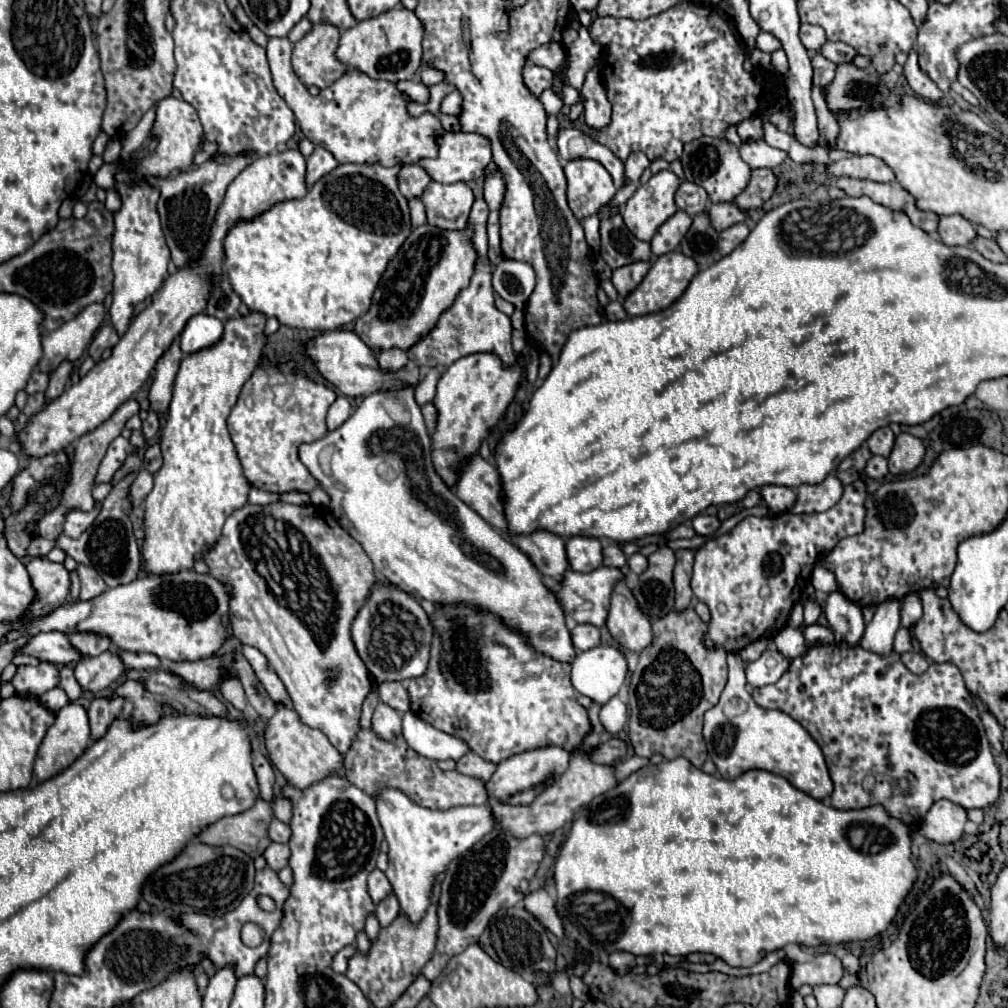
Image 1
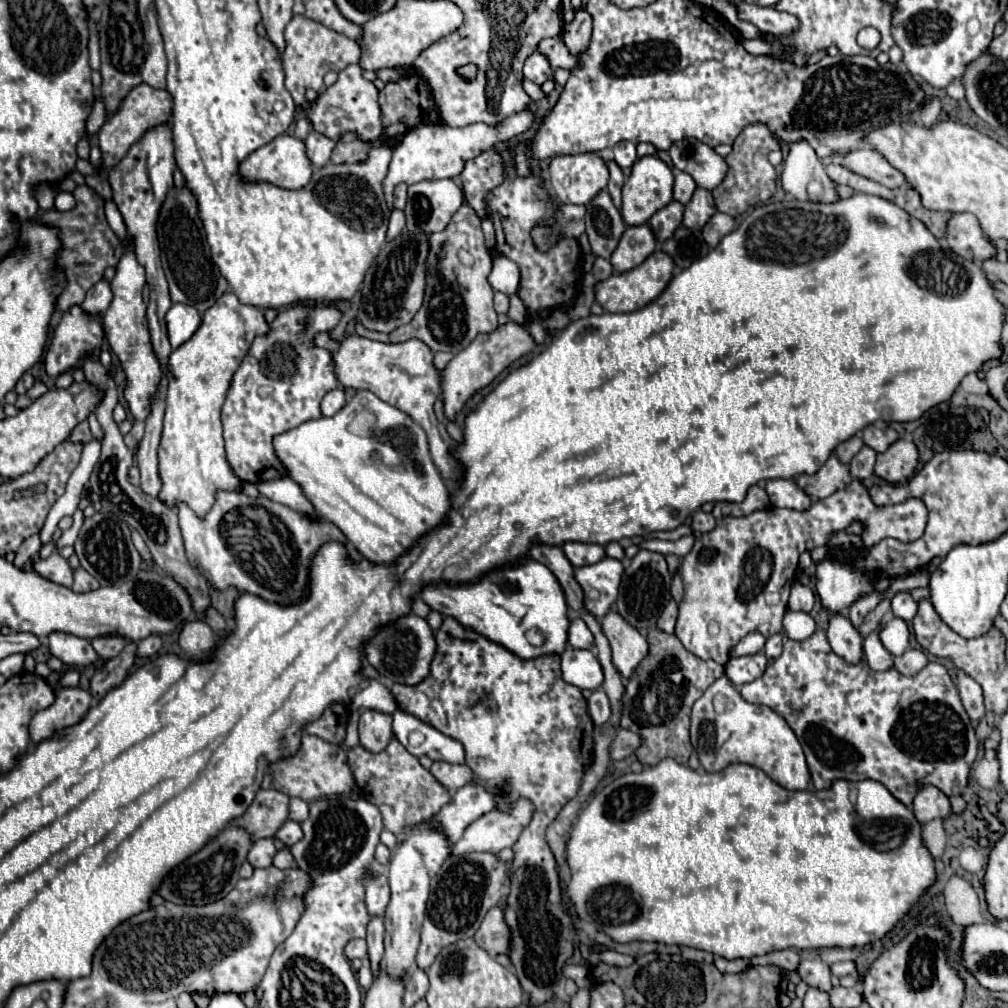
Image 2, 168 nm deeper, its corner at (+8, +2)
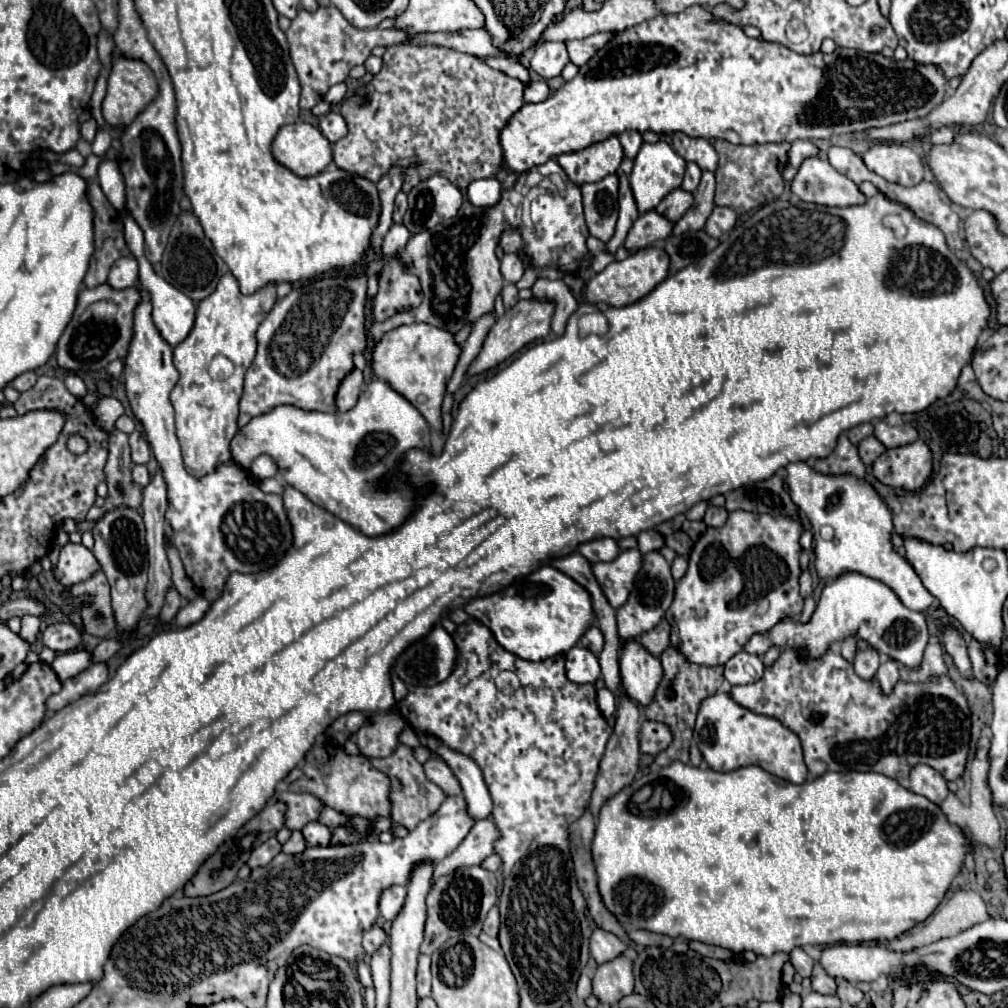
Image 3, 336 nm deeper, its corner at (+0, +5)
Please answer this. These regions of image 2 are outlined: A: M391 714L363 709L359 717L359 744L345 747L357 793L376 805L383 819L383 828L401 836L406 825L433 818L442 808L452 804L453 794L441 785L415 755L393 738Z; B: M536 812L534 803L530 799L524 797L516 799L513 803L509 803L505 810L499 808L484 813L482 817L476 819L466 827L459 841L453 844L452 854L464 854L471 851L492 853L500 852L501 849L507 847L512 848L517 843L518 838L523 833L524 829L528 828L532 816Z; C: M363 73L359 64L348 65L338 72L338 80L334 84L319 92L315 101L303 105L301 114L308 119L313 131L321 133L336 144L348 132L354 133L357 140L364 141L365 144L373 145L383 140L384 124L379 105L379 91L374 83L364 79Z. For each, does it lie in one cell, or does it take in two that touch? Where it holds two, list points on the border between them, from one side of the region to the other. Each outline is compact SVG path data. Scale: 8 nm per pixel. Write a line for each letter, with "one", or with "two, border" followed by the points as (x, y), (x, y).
A: two, border (393, 738), (385, 747), (377, 752), (371, 752), (361, 744), (358, 744)
B: one
C: one

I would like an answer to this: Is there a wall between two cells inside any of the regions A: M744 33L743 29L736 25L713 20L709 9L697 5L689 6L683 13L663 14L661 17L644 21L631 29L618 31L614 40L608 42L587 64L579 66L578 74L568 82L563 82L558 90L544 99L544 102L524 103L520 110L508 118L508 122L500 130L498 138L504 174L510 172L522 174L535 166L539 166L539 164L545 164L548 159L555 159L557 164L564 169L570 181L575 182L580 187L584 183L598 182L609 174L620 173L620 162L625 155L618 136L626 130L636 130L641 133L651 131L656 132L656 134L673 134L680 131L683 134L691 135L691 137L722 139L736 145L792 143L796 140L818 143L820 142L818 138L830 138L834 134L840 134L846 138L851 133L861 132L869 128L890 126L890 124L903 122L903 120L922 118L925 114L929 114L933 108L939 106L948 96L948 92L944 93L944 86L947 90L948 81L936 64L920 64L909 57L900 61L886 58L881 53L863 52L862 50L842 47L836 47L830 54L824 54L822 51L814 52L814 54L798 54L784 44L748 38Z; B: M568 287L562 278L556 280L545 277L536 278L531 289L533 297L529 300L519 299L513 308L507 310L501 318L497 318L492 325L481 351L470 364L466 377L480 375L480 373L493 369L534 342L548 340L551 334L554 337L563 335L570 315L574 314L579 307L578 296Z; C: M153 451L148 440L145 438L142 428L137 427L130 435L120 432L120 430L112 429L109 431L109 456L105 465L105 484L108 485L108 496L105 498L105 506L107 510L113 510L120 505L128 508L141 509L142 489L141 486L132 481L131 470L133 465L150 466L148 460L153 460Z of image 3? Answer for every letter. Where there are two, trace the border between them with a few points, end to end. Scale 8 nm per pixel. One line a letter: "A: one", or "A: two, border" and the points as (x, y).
A: two, border (617, 136), (614, 134), (609, 135), (580, 149), (560, 153), (555, 159)
B: two, border (533, 297), (544, 300), (550, 299), (554, 303), (554, 310), (550, 321), (551, 333)
C: two, border (128, 435), (127, 442), (133, 464)

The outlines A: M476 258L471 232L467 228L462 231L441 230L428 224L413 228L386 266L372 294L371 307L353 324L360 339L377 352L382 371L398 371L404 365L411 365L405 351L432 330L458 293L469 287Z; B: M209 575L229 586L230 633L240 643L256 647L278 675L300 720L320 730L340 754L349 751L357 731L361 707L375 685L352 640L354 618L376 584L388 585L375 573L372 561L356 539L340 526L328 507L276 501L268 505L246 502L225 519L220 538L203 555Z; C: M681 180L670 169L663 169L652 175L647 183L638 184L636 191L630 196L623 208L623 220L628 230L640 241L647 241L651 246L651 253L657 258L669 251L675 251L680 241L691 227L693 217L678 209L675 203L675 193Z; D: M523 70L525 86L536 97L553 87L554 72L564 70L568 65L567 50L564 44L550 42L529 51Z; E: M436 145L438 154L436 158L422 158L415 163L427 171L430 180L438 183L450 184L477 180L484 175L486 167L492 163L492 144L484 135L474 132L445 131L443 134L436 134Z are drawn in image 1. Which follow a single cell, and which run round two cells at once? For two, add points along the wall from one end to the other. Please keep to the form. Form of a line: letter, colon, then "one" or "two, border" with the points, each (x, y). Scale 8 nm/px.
A: two, border (376, 351), (381, 347), (388, 349), (392, 346), (399, 347), (404, 351)
B: one
C: two, border (679, 210), (676, 210), (655, 231), (649, 242)
D: two, border (528, 61), (536, 65), (546, 66), (553, 72)
E: one

